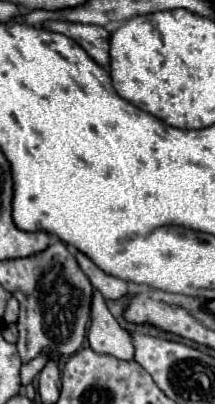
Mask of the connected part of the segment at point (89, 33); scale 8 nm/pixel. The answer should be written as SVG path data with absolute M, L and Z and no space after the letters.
M54 20L54 22L46 22L44 24L46 30L50 32L58 32L64 34L68 38L72 38L74 42L78 42L86 54L100 64L102 68L110 68L110 56L108 56L108 36L110 32L102 26L86 26L86 24L76 24L76 22L62 22L62 20Z

